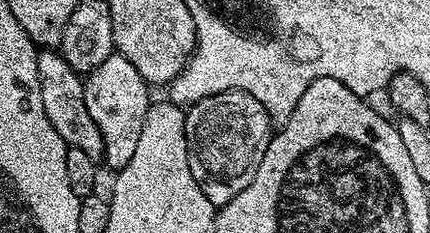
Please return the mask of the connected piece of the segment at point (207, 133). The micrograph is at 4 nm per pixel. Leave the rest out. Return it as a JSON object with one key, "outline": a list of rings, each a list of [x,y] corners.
{"outline":[[[247,92],[212,94],[189,105],[186,113],[188,166],[209,202],[221,206],[232,202],[260,170],[264,154],[270,145],[272,121],[270,115]]]}

